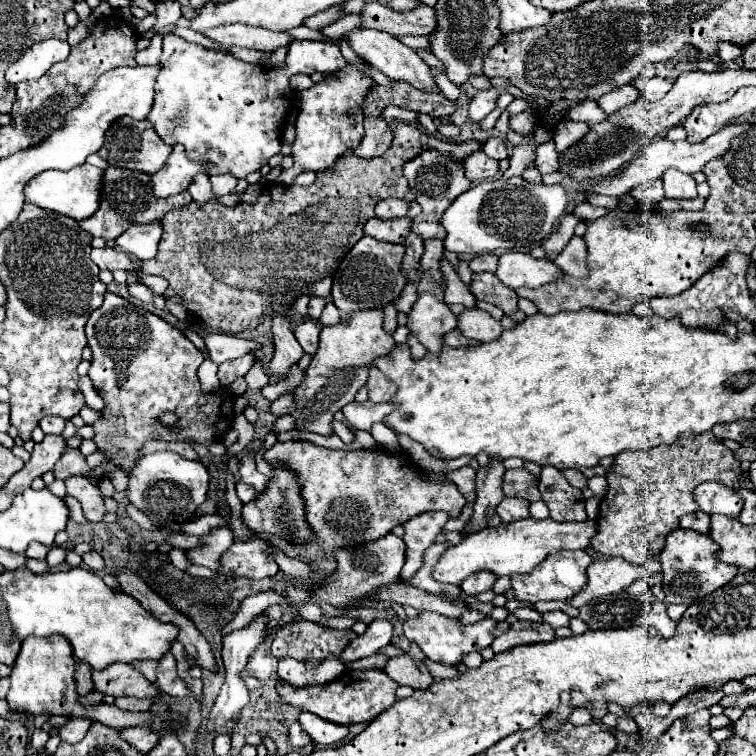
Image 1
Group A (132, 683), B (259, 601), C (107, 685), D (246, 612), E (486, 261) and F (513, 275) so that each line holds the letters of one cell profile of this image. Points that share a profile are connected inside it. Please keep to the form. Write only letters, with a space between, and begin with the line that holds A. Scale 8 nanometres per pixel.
A C
B D
E
F

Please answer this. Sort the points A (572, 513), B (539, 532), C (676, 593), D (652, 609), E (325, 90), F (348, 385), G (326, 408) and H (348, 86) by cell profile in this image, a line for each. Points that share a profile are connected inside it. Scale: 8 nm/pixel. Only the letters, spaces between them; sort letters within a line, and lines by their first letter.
A
B
C
D
E H
F G

